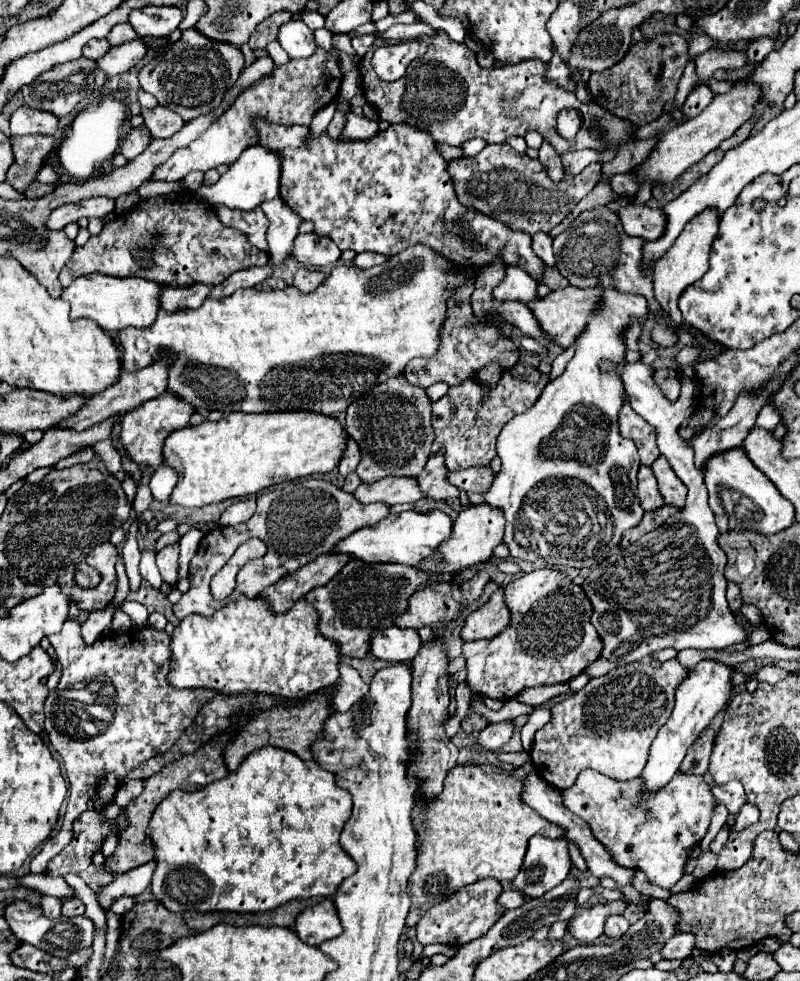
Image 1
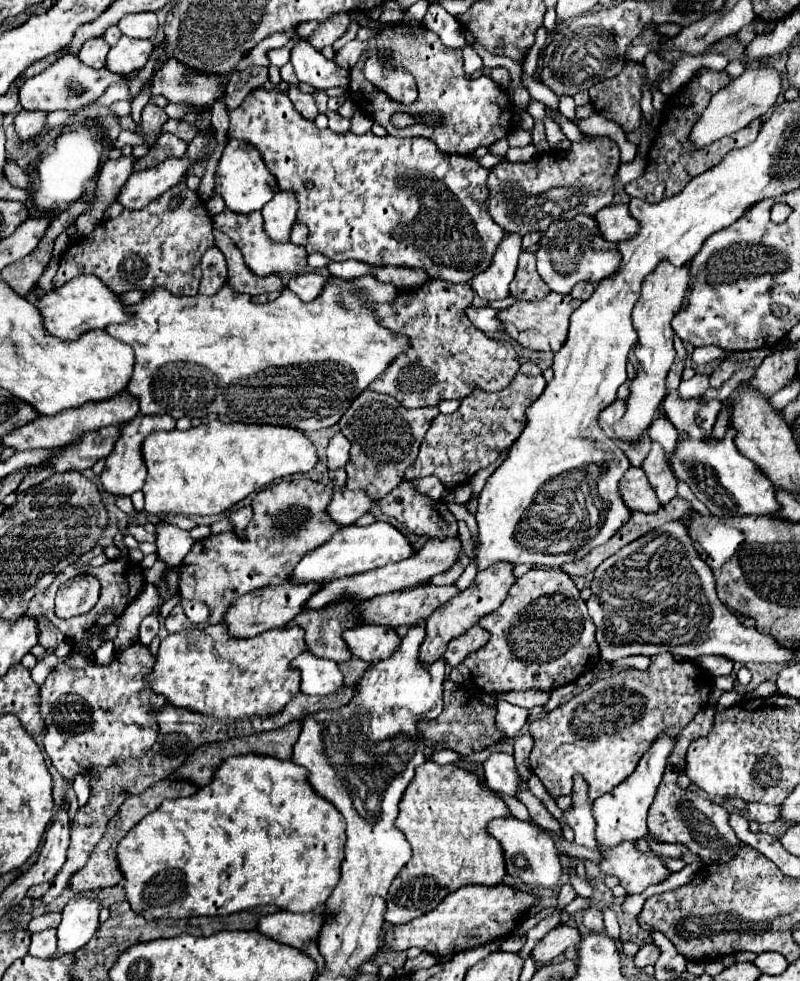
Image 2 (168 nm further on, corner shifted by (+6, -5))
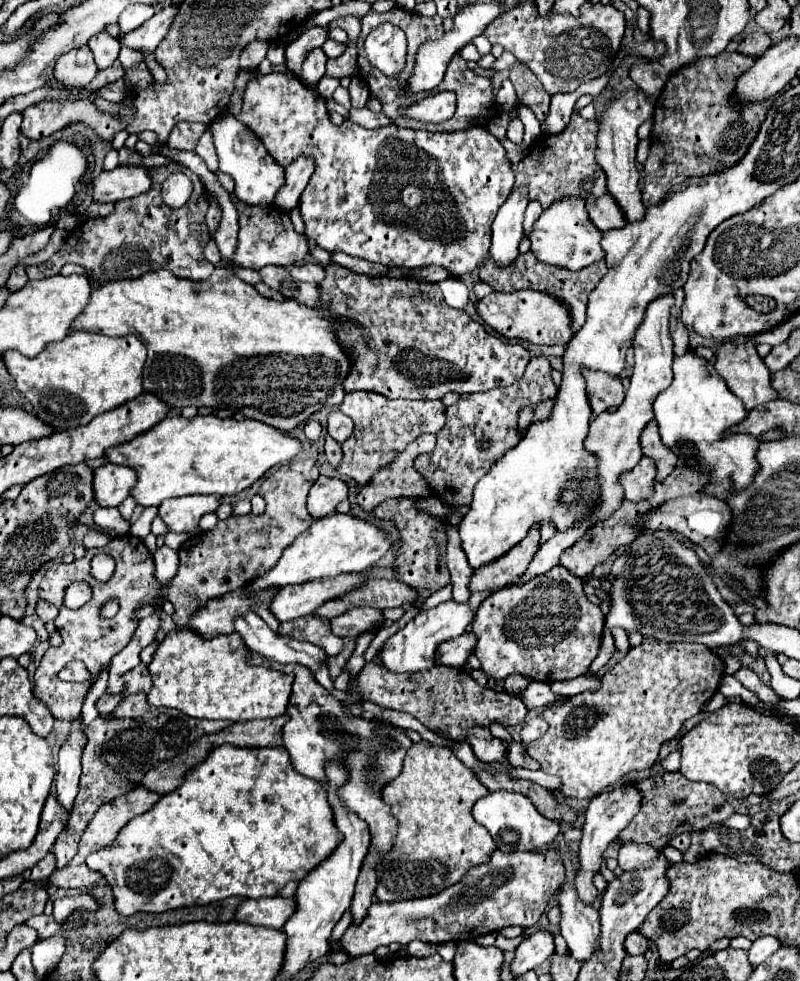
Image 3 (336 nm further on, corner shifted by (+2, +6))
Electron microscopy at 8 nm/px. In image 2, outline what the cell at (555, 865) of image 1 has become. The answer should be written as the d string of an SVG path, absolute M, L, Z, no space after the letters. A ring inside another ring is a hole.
M510 815L510 817L492 819L488 823L486 831L490 831L490 835L494 835L494 839L498 839L498 843L504 851L506 873L522 879L524 883L534 883L540 887L554 887L558 883L558 879L562 875L562 863L558 857L558 849L554 845L554 839L546 831L542 831L538 825Z

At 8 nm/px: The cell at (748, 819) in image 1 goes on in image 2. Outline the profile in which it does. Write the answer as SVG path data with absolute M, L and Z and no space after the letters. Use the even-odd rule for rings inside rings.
M750 803L748 815L750 815L750 819L754 819L758 823L774 823L778 819L778 807L770 807L770 805L762 805L762 803Z

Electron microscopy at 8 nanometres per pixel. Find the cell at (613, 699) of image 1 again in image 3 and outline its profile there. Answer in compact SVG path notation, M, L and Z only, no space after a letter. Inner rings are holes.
M644 638L644 642L600 676L600 688L568 696L558 704L550 704L542 712L542 720L548 722L548 732L528 746L530 758L540 762L542 772L554 774L562 780L562 794L570 798L594 798L598 792L622 780L628 772L640 772L652 768L660 744L676 736L682 724L700 714L702 706L716 694L724 676L724 662L704 644L690 642L660 642Z

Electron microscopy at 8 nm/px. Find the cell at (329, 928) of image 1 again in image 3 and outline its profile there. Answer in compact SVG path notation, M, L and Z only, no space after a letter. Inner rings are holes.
M260 898L260 900L246 900L238 906L236 920L248 922L254 926L268 926L282 930L288 918L296 912L294 898Z

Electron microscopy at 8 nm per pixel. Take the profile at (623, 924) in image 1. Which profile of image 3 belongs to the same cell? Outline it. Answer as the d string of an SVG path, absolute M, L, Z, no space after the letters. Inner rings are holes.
M636 780L624 782L624 784L616 786L616 788L612 788L610 792L602 792L602 794L598 794L598 796L594 796L590 800L588 812L586 812L586 818L584 818L584 836L582 836L580 850L578 850L580 870L576 874L576 892L578 892L578 898L584 904L592 904L598 898L598 890L592 884L592 876L594 876L594 872L600 870L604 850L634 820L634 816L640 812L640 808L642 808L642 792L636 786Z

